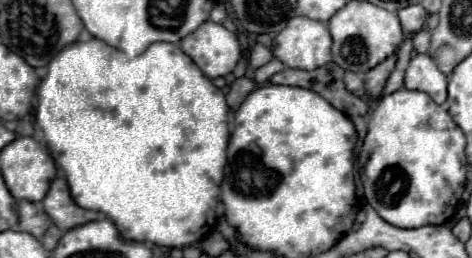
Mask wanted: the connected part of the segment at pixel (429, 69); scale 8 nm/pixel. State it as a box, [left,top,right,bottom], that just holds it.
[404,55,448,105]

